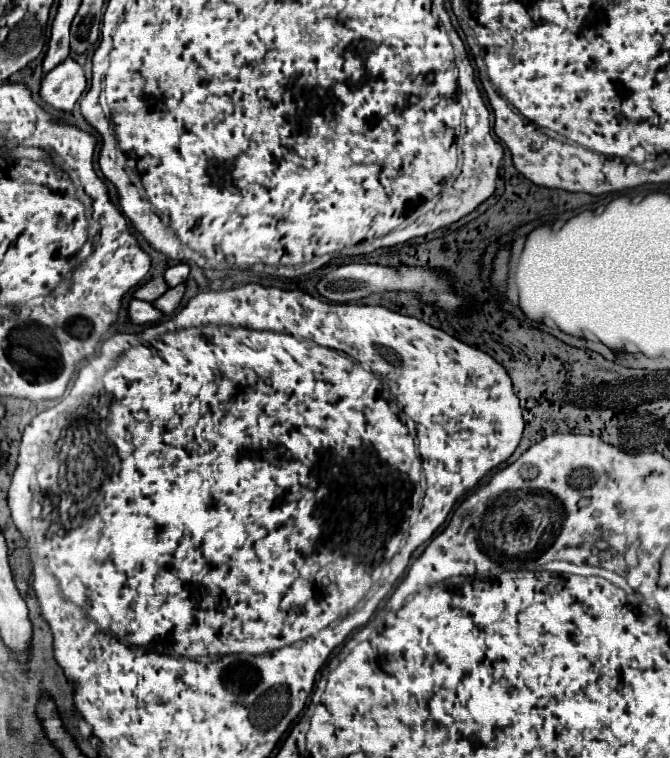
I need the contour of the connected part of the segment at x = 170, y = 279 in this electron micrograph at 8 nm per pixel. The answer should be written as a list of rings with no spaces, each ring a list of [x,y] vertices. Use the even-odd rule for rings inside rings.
[[[176,264],[176,266],[172,266],[172,268],[168,268],[164,272],[164,280],[166,280],[166,284],[170,288],[174,288],[174,286],[178,286],[178,284],[182,284],[186,280],[188,272],[190,272],[188,264]]]

